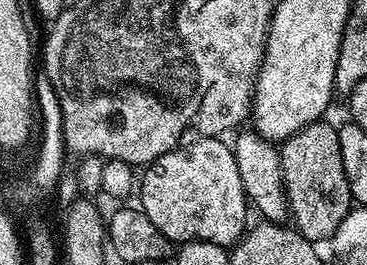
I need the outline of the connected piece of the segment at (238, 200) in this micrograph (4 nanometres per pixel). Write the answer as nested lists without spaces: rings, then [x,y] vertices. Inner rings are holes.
[[[203,138],[197,144],[181,146],[174,152],[167,152],[158,157],[152,164],[147,165],[143,169],[142,175],[138,180],[138,196],[140,194],[139,207],[150,218],[150,222],[154,222],[154,226],[158,226],[158,230],[162,230],[162,234],[166,234],[166,238],[173,242],[187,242],[189,240],[205,240],[206,242],[214,242],[215,244],[223,244],[225,246],[235,245],[236,241],[244,235],[246,225],[249,223],[248,212],[250,213],[250,205],[247,196],[244,195],[244,187],[242,186],[242,174],[238,174],[238,162],[236,161],[236,153],[231,147],[228,148],[220,138]]]

